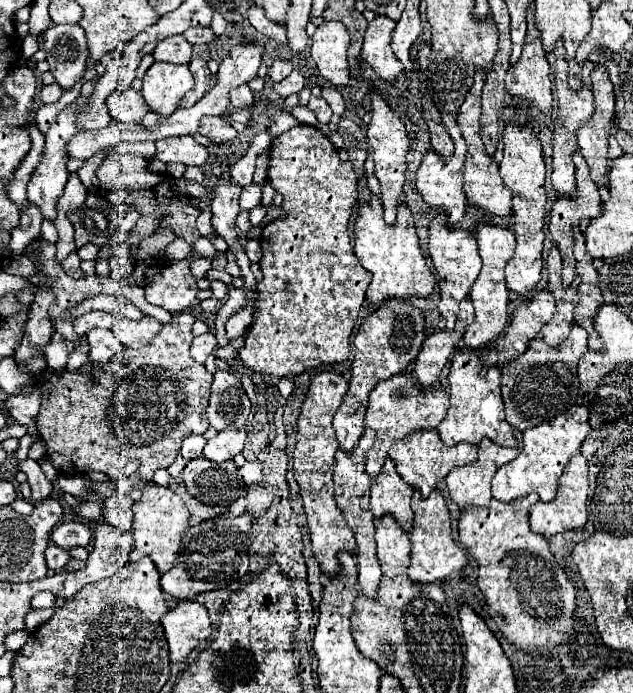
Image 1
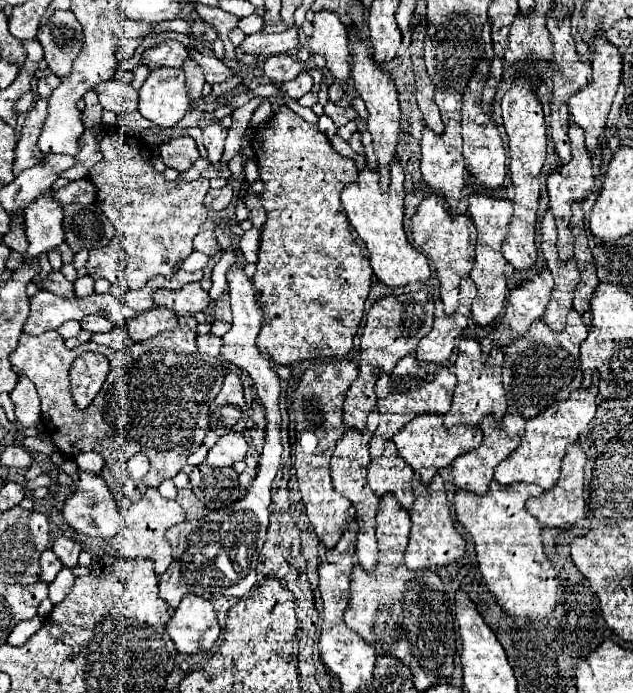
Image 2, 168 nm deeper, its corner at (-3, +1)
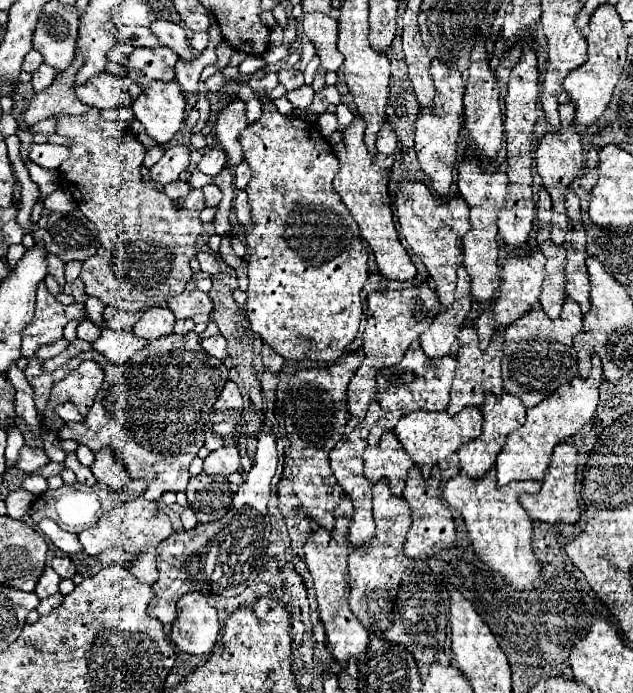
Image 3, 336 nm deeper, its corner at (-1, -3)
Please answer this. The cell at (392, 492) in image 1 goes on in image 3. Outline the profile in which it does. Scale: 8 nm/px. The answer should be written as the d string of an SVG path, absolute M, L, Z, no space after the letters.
M392 431L384 433L376 447L366 447L364 451L364 475L368 481L388 479L394 495L402 495L408 469L412 467L410 455L404 451L400 441Z

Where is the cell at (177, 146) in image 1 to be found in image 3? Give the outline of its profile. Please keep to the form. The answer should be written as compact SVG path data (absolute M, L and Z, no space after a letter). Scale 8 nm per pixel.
M184 145L166 149L166 153L160 157L160 161L150 167L150 177L162 185L178 181L180 173L190 165L188 157L190 157L190 151Z

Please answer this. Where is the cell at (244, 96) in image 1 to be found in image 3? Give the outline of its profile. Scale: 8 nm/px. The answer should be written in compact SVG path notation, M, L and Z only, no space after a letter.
M158 17L158 19L150 25L150 29L152 29L154 37L156 37L162 45L170 47L170 49L172 49L174 53L178 53L182 59L190 59L190 57L194 55L192 47L188 45L186 33L184 33L184 29L182 29L180 25L170 23L170 21Z

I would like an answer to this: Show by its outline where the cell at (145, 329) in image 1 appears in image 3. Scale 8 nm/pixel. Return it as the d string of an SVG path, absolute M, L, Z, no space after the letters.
M152 307L148 309L134 325L134 335L142 339L158 339L170 335L174 329L174 315L166 307Z

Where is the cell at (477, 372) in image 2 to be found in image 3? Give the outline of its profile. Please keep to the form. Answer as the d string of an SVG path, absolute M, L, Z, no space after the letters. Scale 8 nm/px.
M462 327L460 333L458 333L458 353L456 353L456 361L458 361L458 367L456 367L456 377L454 377L454 383L452 383L452 391L450 391L450 405L448 405L448 415L456 415L458 411L462 411L464 407L468 405L474 405L474 407L480 407L482 401L484 401L484 395L486 391L492 391L496 393L496 397L500 397L502 393L502 373L500 373L500 359L502 359L502 339L498 337L492 337L488 349L480 349L478 347L478 335L476 335L476 329L474 327Z

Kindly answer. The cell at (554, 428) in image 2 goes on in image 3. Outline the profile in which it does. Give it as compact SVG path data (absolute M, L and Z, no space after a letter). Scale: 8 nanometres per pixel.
M576 375L572 383L564 383L564 387L556 387L556 391L548 395L548 399L542 399L536 407L530 407L524 425L508 435L506 445L498 453L498 459L496 459L498 483L508 485L510 481L522 481L522 479L542 481L548 469L548 461L552 457L554 445L572 437L594 415L598 405L600 383L602 383L600 377L588 375L586 379L582 379Z

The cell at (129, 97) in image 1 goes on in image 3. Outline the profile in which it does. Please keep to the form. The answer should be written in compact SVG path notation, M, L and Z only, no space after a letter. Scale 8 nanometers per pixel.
M108 71L100 75L92 75L86 85L76 87L76 95L82 103L98 109L110 109L110 107L120 107L130 105L128 97L128 83L122 77L116 77Z

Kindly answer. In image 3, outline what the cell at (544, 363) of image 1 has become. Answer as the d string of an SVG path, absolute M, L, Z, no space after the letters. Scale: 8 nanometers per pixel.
M572 297L564 299L562 313L558 319L548 319L542 309L532 309L522 315L520 321L512 323L504 331L504 357L502 357L502 377L504 389L518 395L524 407L534 407L544 397L548 397L558 385L568 383L576 373L576 353L572 339L582 331L582 311Z

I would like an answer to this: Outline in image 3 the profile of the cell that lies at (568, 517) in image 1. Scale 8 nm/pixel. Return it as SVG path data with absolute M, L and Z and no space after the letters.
M560 443L554 447L546 477L544 477L544 485L548 485L548 491L538 491L536 495L530 493L522 493L519 497L522 507L528 511L528 515L534 521L544 521L544 523L576 523L580 517L580 507L578 507L578 499L576 499L576 461L578 461L578 453L576 447L572 443Z

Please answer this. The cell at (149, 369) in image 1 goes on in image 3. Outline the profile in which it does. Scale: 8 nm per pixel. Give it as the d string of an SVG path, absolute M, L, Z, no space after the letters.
M194 331L188 335L172 333L168 337L150 341L144 349L134 353L126 365L114 365L104 359L104 355L88 351L70 359L64 367L46 373L42 363L36 357L30 357L30 365L24 375L34 389L38 411L44 411L52 383L64 379L86 359L108 363L106 379L86 415L86 421L66 423L58 431L60 439L76 439L78 443L88 445L92 451L112 445L132 477L150 479L150 491L144 493L144 497L150 501L162 497L166 491L186 491L190 479L188 467L198 455L198 449L204 445L202 419L206 413L212 413L214 403L228 381L224 361L208 355Z

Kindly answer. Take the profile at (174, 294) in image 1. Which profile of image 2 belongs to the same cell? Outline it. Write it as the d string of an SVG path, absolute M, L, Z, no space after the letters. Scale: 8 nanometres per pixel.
M190 283L180 289L156 289L152 299L156 307L166 307L176 315L196 315L210 303L208 293L198 283Z

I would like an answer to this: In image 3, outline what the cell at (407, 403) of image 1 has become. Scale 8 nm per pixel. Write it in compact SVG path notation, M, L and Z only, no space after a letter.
M412 343L412 347L408 347L408 351L404 353L404 359L398 365L392 367L384 367L378 371L376 381L378 381L378 393L376 393L376 401L380 403L384 417L372 425L370 435L368 435L368 443L376 445L382 437L382 433L390 431L400 417L408 415L410 411L442 411L448 407L450 401L450 387L452 387L452 379L454 379L454 369L456 369L456 359L454 357L440 357L440 359L428 359L424 355L424 351L420 351L420 343Z

